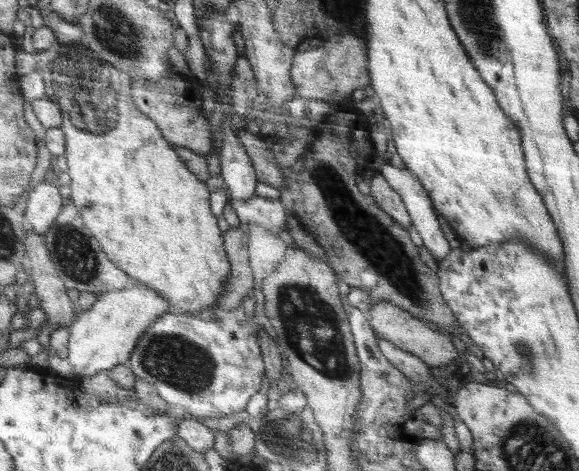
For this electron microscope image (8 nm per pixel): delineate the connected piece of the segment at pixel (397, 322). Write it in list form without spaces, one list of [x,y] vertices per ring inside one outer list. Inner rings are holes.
[[[386,301],[374,302],[372,309],[364,315],[380,339],[390,341],[398,348],[411,352],[428,367],[442,367],[458,358],[458,352],[452,346],[452,342],[446,338],[446,333],[442,335],[442,342],[440,342],[440,334],[436,334],[436,331],[424,326],[424,321],[418,320],[417,317],[410,315],[405,309],[399,308],[397,305],[392,305]]]

